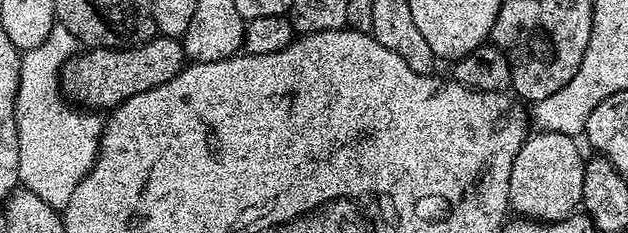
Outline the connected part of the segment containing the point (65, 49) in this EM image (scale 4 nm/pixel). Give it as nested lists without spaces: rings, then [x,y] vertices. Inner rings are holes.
[[[56,23],[45,42],[36,49],[24,51],[20,59],[20,82],[16,99],[20,185],[34,191],[38,199],[50,203],[50,207],[57,211],[62,211],[68,206],[70,195],[74,195],[74,187],[78,187],[78,183],[82,183],[82,179],[92,169],[100,150],[100,137],[104,133],[101,114],[84,107],[73,107],[60,88],[60,75],[64,65],[71,57],[75,57],[77,52],[76,37],[70,35],[70,31],[66,31],[64,25]]]

